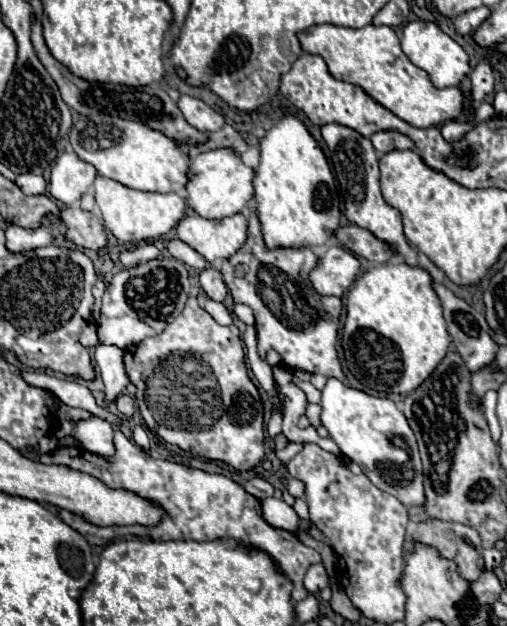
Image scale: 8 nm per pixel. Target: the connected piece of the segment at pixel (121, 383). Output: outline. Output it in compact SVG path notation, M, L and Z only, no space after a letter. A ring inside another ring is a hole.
M97 345L95 363L105 383L105 403L115 403L119 393L129 385L129 377L123 367L123 351L111 345Z

